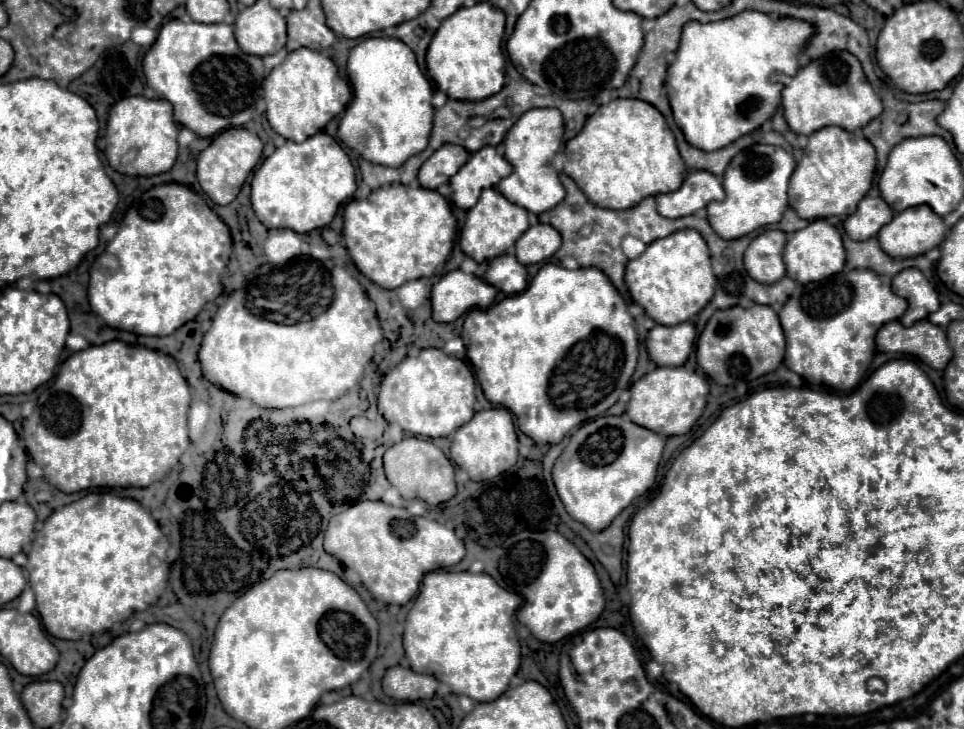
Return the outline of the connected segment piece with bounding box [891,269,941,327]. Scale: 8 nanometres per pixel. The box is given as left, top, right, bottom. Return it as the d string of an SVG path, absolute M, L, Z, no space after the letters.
M903 269L901 273L897 273L891 281L891 289L909 303L907 311L901 317L901 323L905 327L911 327L915 321L927 319L927 315L937 311L941 305L933 285L919 269Z

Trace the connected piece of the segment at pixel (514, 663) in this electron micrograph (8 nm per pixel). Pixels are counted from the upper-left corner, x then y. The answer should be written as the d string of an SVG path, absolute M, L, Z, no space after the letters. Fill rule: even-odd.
M469 571L427 573L421 583L421 593L415 599L405 621L403 647L411 669L415 673L437 677L455 695L467 695L483 703L497 699L509 687L509 679L517 673L521 663L519 639L515 635L513 623L519 605L521 597L497 585L497 581L487 573L469 573Z

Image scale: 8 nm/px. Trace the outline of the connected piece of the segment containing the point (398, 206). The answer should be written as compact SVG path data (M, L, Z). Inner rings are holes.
M387 185L379 187L371 193L371 199L351 199L345 205L345 227L343 239L347 243L347 251L355 261L357 269L377 283L383 289L397 289L407 281L431 277L441 265L445 265L447 257L451 255L453 246L459 238L457 221L449 209L447 199L433 189L423 187L409 187L409 185Z

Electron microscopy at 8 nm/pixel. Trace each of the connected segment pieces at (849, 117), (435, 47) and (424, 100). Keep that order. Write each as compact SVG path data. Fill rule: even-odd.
M835 51L815 59L801 67L795 77L781 77L781 83L785 119L791 131L799 135L811 135L827 125L837 125L845 131L857 131L883 111L883 103L871 89L859 59L847 51Z
M475 3L473 7L461 7L447 17L437 29L426 53L426 68L429 78L451 99L461 101L483 101L501 91L505 83L505 57L503 57L503 35L505 35L505 13L491 3Z
M369 37L349 53L347 73L353 85L353 101L347 105L339 125L341 141L367 161L387 167L399 167L411 155L421 153L427 147L427 139L433 126L433 89L417 65L415 53L399 39Z

